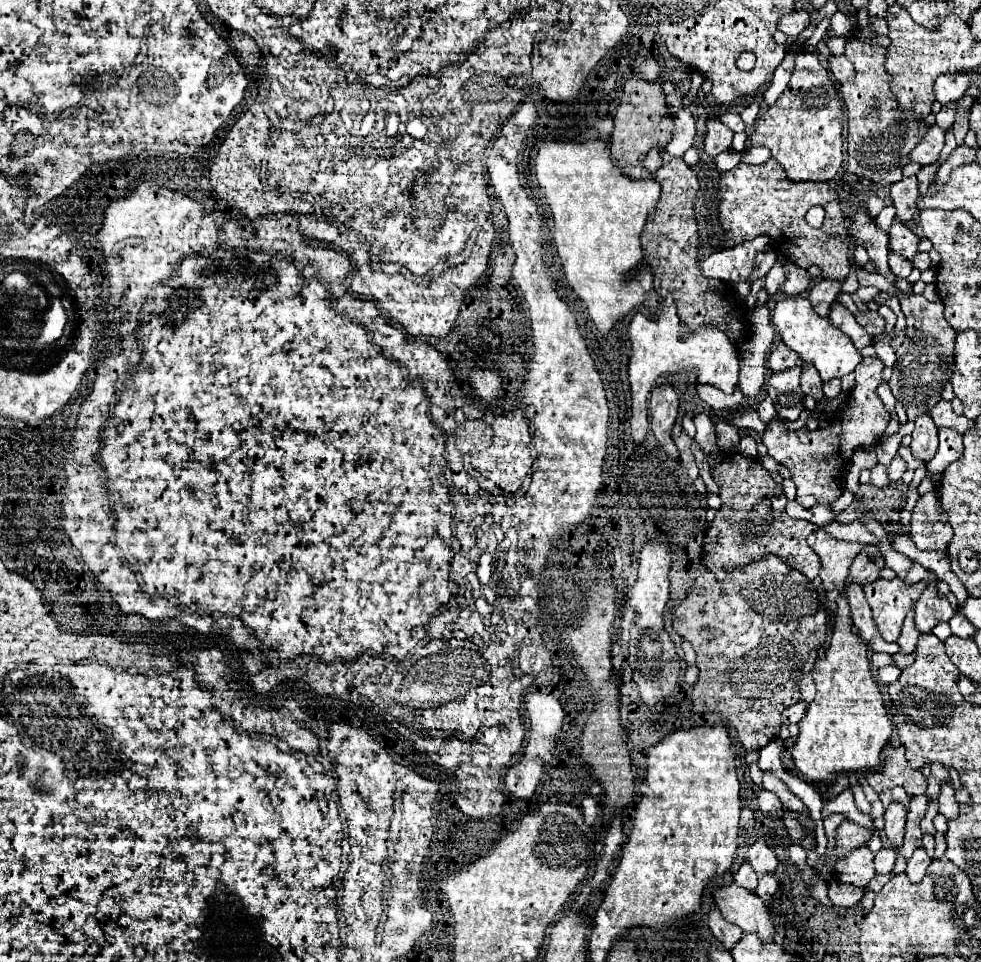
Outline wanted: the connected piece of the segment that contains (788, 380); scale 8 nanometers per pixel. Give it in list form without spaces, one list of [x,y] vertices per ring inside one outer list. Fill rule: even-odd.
[[[800,367],[786,369],[784,373],[774,373],[768,379],[768,395],[782,419],[796,421],[804,411],[804,393],[800,389]]]

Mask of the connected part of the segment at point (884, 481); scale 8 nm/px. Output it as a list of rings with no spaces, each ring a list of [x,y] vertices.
[[[877,464],[870,470],[870,483],[876,485],[876,487],[886,487],[890,481],[886,477],[886,467],[882,467],[881,464]]]

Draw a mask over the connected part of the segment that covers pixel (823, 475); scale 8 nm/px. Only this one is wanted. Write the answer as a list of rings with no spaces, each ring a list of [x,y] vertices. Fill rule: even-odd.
[[[864,357],[856,367],[856,385],[848,395],[846,409],[838,411],[832,419],[832,427],[808,431],[806,427],[798,431],[788,431],[778,419],[766,425],[762,435],[762,443],[768,447],[770,457],[774,457],[780,465],[788,467],[792,473],[792,481],[796,483],[798,495],[796,501],[802,507],[812,507],[820,501],[836,501],[842,495],[842,471],[840,459],[848,461],[852,453],[860,447],[876,445],[882,439],[884,429],[890,423],[890,413],[886,411],[882,399],[876,389],[882,383],[884,363],[878,357]]]

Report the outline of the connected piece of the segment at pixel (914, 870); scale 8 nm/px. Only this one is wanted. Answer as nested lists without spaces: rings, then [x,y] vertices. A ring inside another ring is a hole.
[[[920,847],[920,849],[916,849],[916,853],[908,859],[906,875],[910,877],[910,881],[912,881],[912,883],[918,883],[918,881],[926,875],[928,865],[930,865],[930,857],[928,857],[928,853]]]

